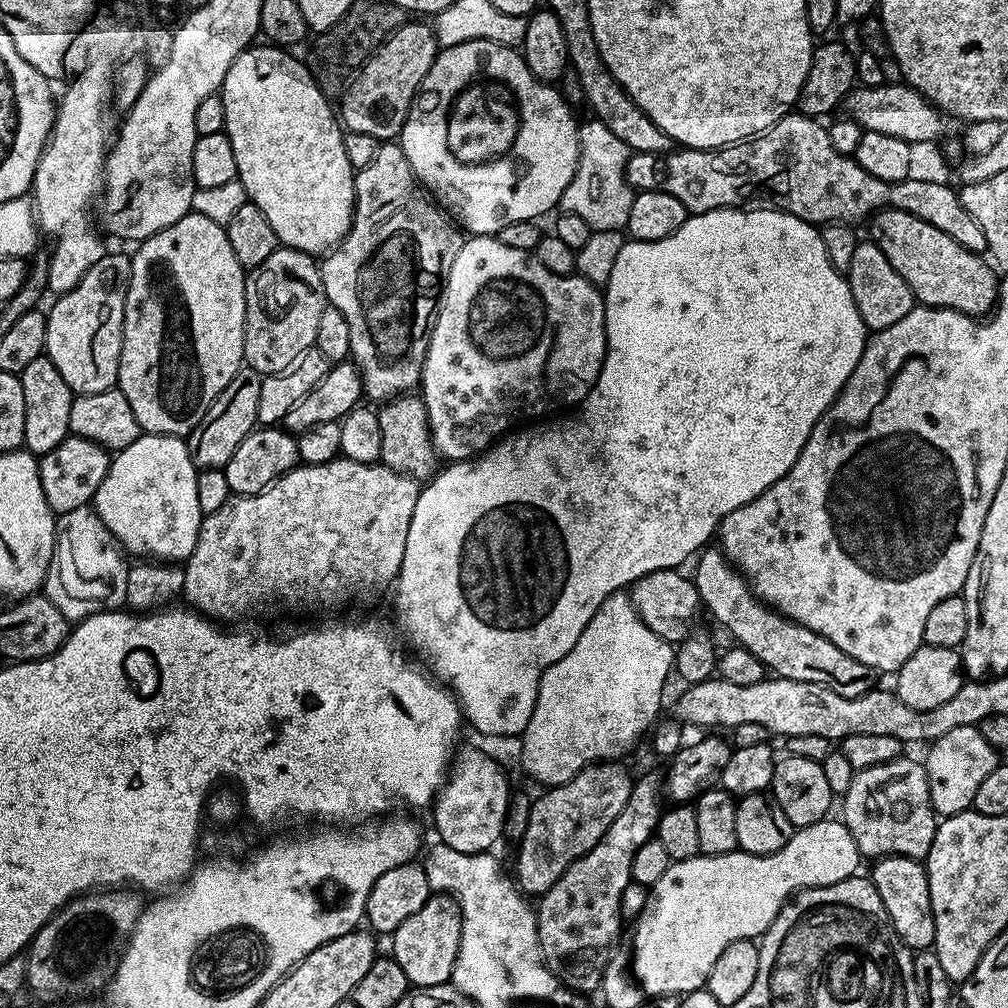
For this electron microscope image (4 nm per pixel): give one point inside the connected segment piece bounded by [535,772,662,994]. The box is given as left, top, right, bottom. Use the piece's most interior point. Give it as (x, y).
(579, 918)

